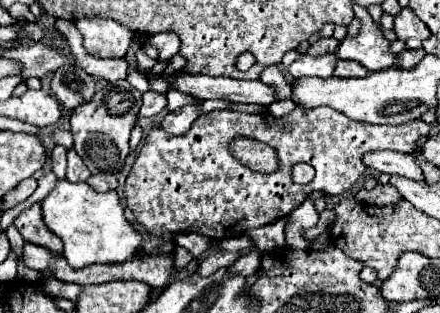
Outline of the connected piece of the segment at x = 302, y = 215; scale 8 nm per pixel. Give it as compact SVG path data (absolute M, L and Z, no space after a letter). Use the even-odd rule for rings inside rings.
M304 201L300 207L296 207L292 213L286 215L286 245L296 251L306 251L310 247L310 241L304 237L308 229L312 229L318 223L318 213L314 209L312 201Z

